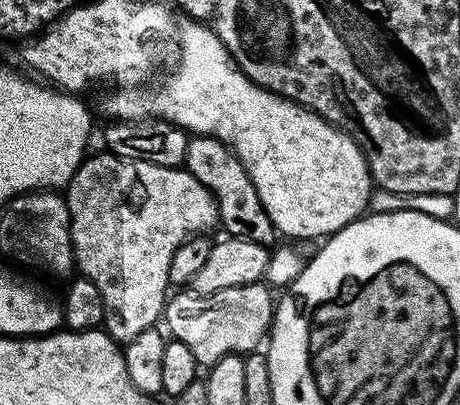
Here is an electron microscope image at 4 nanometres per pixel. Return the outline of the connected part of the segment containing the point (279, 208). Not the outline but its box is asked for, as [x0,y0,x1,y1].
[102,19,372,240]

